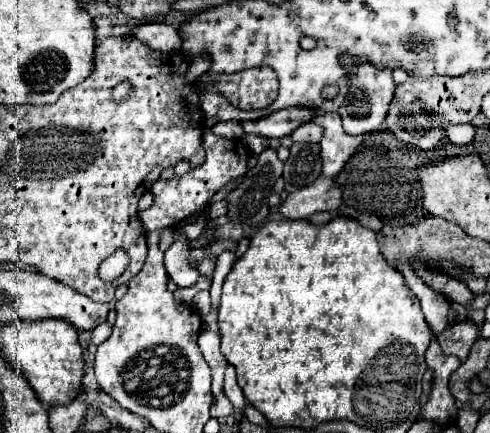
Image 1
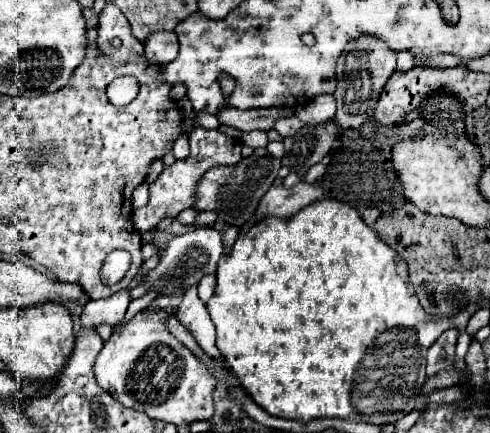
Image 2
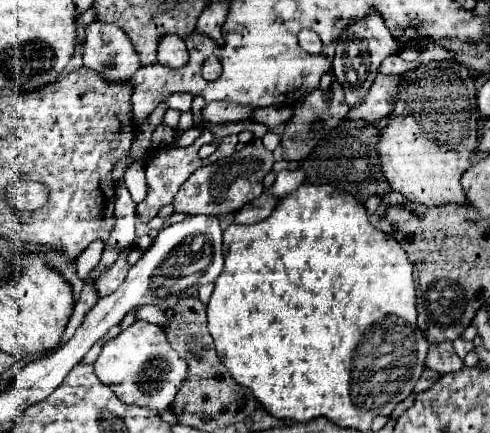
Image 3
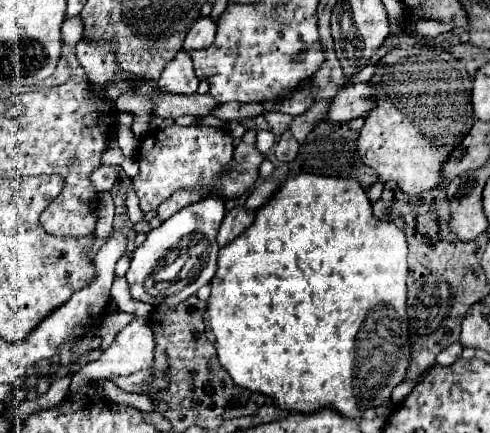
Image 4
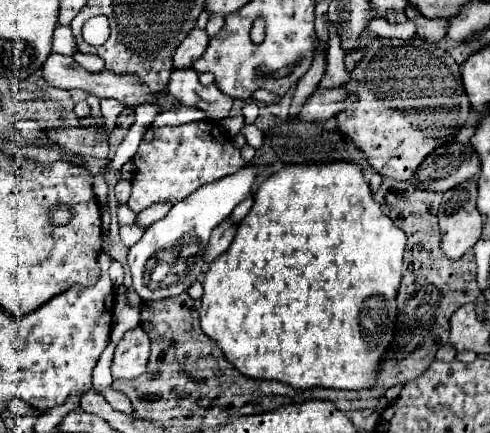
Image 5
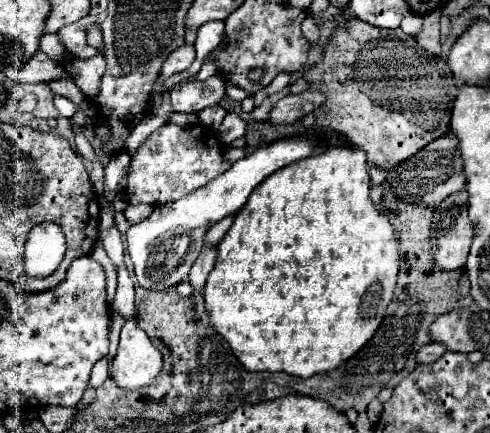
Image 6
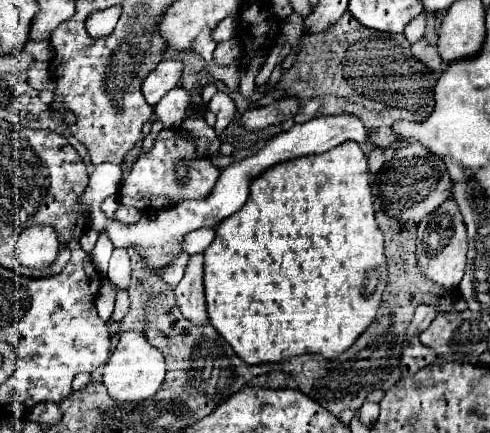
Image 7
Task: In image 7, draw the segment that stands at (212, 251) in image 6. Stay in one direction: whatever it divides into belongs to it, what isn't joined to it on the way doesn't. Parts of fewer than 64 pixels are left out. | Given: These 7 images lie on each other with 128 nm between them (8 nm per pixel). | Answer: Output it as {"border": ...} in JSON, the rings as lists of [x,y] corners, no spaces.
{"border":[[[192,254],[184,272],[182,282],[174,288],[178,306],[184,314],[194,324],[206,324],[206,300],[204,300],[204,256],[202,254]]]}

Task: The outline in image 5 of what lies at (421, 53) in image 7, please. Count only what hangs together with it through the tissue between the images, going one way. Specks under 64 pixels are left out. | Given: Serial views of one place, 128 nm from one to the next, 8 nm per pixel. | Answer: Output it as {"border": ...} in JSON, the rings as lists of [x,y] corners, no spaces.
{"border":[[[412,4],[406,6],[406,16],[416,22],[416,28],[418,28],[418,36],[420,38],[424,36],[424,38],[434,40],[434,42],[440,40],[440,38],[444,38],[446,32],[448,32],[448,26],[450,26],[450,22],[446,18],[432,18],[432,20],[424,18]]]}

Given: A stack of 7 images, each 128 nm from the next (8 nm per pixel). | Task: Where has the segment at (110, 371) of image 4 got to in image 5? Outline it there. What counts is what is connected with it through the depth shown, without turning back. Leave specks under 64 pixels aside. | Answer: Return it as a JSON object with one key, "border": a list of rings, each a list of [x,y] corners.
{"border":[[[136,326],[128,330],[114,348],[112,376],[114,378],[136,378],[144,374],[148,364],[148,334]]]}

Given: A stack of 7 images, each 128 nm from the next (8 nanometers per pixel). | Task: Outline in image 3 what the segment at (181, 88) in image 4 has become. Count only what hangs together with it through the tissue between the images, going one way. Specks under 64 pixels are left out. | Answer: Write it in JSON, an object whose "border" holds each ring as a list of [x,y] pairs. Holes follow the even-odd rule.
{"border":[[[162,36],[158,46],[158,64],[168,68],[182,68],[188,62],[188,50],[180,36]],[[170,94],[164,104],[168,104],[168,108],[174,108],[178,112],[188,112],[192,108],[192,94]]]}

